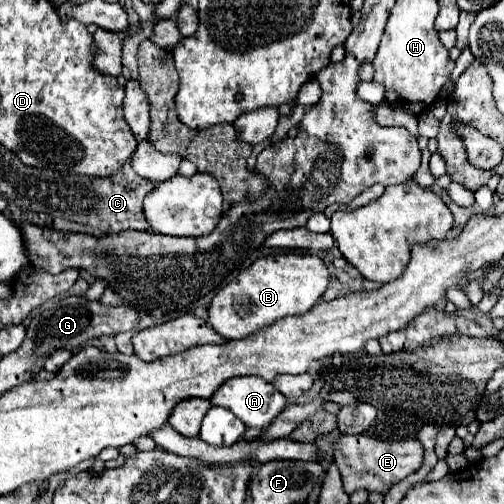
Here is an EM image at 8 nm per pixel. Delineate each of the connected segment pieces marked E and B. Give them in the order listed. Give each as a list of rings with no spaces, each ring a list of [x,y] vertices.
[[[343,435],[335,445],[335,463],[339,465],[343,489],[347,495],[365,489],[367,493],[385,495],[393,485],[413,475],[423,465],[425,449],[417,439],[409,441],[379,441],[367,435]]]
[[[277,253],[261,257],[213,297],[209,305],[209,323],[225,339],[245,339],[281,317],[309,311],[325,293],[327,283],[329,271],[317,255]]]

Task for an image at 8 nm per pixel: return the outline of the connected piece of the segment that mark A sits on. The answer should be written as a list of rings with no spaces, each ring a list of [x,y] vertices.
[[[233,377],[211,395],[211,403],[233,411],[247,427],[267,429],[287,407],[287,399],[261,377]]]

